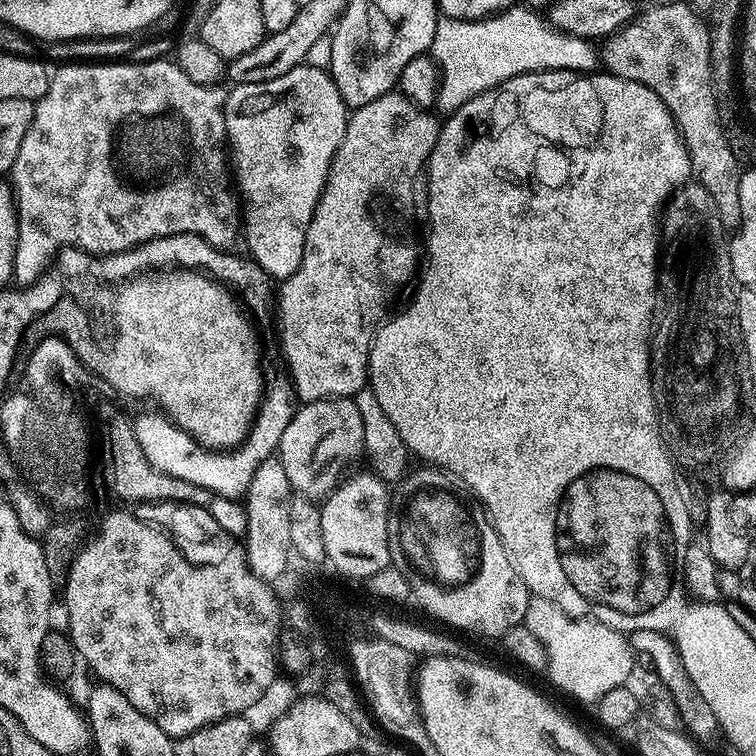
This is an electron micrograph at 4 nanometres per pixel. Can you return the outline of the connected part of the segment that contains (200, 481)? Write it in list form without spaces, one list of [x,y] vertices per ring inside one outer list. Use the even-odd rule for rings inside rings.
[[[288,374],[276,376],[267,381],[264,398],[260,409],[256,412],[256,421],[248,432],[248,437],[239,448],[231,450],[209,450],[197,444],[191,436],[177,428],[167,416],[144,416],[135,425],[136,437],[142,446],[142,454],[162,474],[170,474],[170,478],[182,478],[182,482],[194,482],[194,486],[202,486],[202,490],[210,490],[222,498],[243,501],[250,490],[250,482],[254,482],[254,474],[266,458],[277,455],[282,434],[286,426],[290,426],[290,418],[294,418],[298,407],[296,387]]]

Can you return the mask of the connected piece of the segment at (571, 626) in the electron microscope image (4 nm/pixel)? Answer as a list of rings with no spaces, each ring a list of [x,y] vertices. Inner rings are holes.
[[[529,595],[524,624],[544,647],[546,673],[564,692],[576,700],[585,700],[588,706],[595,705],[602,694],[615,688],[623,688],[632,676],[634,651],[629,637],[600,624],[591,618],[568,616],[554,602],[542,596]]]

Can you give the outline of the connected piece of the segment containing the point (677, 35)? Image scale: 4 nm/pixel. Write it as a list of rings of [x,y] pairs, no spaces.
[[[684,2],[684,4],[660,4],[657,8],[648,8],[641,11],[639,14],[632,17],[623,28],[617,29],[616,33],[612,36],[607,37],[603,41],[602,47],[598,52],[598,60],[602,65],[604,64],[603,71],[605,73],[621,76],[627,80],[633,80],[638,82],[642,86],[646,86],[650,90],[654,90],[654,94],[658,94],[658,98],[662,98],[662,102],[670,110],[670,114],[674,118],[676,127],[680,129],[680,136],[684,139],[684,145],[688,151],[688,157],[692,163],[692,170],[695,179],[699,184],[706,189],[710,194],[710,198],[714,202],[714,206],[718,209],[718,218],[722,218],[722,226],[725,230],[736,230],[739,229],[740,219],[742,218],[742,194],[740,193],[740,178],[742,175],[742,165],[739,160],[734,158],[734,150],[730,150],[730,146],[726,142],[724,137],[724,131],[720,125],[720,117],[722,115],[722,109],[716,105],[716,99],[718,99],[718,93],[712,86],[712,59],[710,58],[710,38],[708,33],[710,31],[709,25],[706,23],[705,17],[701,13],[697,12],[695,8],[692,7],[691,3]]]

